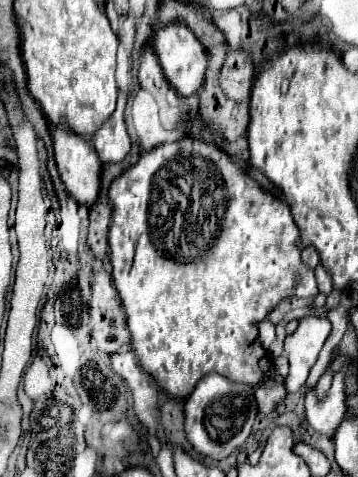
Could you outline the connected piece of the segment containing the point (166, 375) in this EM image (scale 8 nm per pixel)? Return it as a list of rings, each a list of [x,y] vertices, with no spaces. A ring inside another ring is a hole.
[[[184,137],[174,143],[162,143],[154,147],[152,151],[140,153],[140,159],[136,165],[128,167],[120,177],[116,177],[110,183],[108,199],[112,205],[112,223],[108,231],[108,245],[110,245],[110,263],[112,263],[112,279],[120,293],[122,307],[128,317],[128,329],[132,333],[132,349],[140,361],[140,367],[150,373],[156,383],[170,393],[172,397],[188,397],[194,391],[194,385],[206,375],[206,373],[220,373],[230,381],[246,383],[246,385],[258,385],[264,377],[264,363],[266,363],[266,351],[262,349],[258,337],[258,323],[268,317],[268,313],[284,299],[298,297],[298,299],[314,299],[318,295],[318,285],[314,271],[308,269],[302,259],[302,247],[300,243],[300,231],[290,215],[290,207],[286,203],[280,203],[276,197],[266,193],[256,181],[252,181],[220,147],[212,143],[204,143],[200,139]],[[300,275],[300,287],[294,287],[294,279]]]

